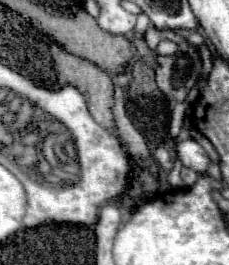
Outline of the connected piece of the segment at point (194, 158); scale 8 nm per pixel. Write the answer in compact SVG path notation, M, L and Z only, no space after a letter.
M194 139L180 141L180 143L176 145L176 151L178 151L178 159L182 161L184 167L190 167L190 169L198 171L200 175L206 173L208 165L210 165L210 157L208 157L208 153L202 149L200 143L196 143Z

